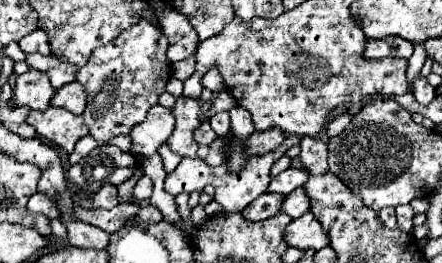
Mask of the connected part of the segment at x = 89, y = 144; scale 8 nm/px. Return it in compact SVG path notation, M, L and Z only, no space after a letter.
M86 135L86 137L82 137L78 143L76 143L76 147L74 147L74 153L70 155L70 165L76 165L82 157L86 157L94 147L96 147L98 143L90 137L90 135Z

